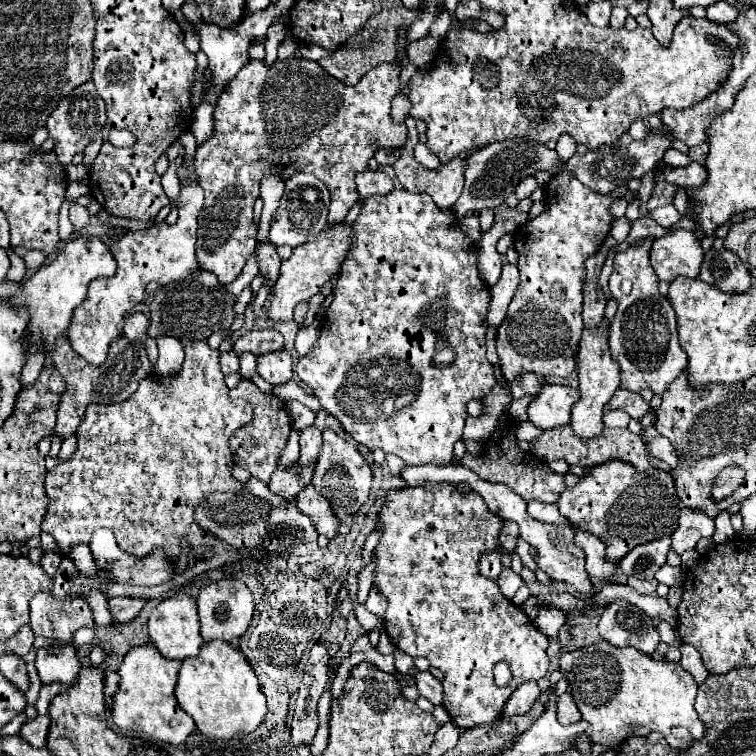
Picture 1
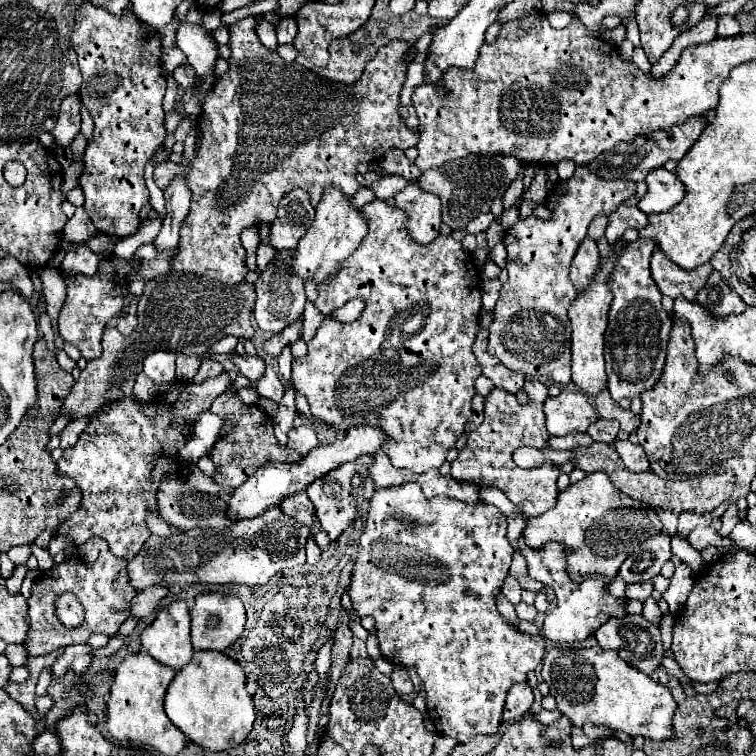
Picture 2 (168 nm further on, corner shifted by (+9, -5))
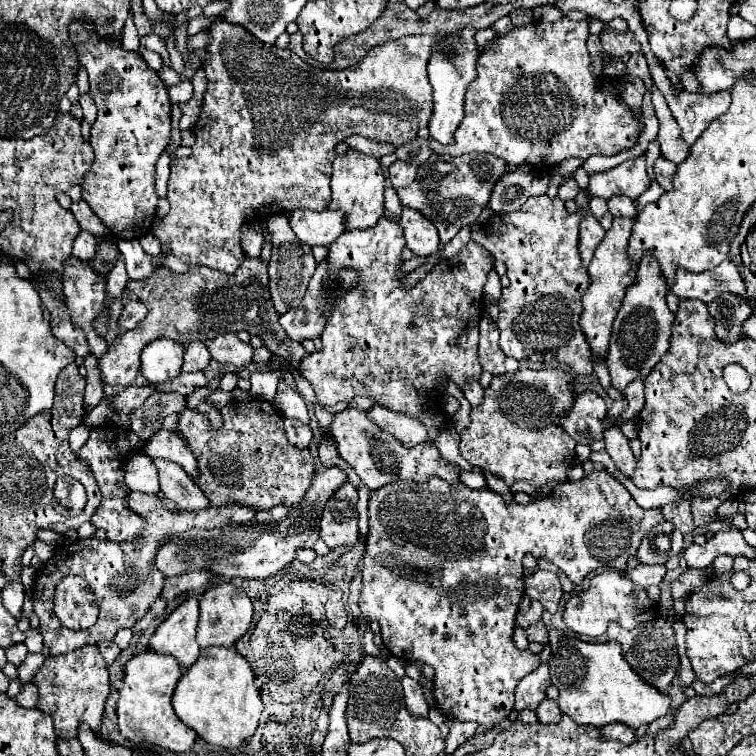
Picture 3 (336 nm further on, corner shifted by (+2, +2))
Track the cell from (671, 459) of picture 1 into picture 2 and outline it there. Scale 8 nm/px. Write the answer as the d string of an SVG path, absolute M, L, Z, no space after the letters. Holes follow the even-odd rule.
M616 440L616 450L620 452L620 458L632 472L642 472L650 468L650 460L644 454L644 448L640 444L632 444L630 440Z

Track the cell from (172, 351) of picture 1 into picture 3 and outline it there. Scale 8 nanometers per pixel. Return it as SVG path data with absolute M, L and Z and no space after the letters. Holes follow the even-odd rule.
M157 339L143 349L141 373L149 383L163 383L181 373L185 347L173 339Z

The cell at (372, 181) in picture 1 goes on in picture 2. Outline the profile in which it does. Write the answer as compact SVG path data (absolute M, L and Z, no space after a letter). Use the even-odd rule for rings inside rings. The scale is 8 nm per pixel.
M386 174L384 178L366 184L366 188L370 188L370 190L376 194L376 198L388 200L388 198L392 198L396 192L400 192L400 188L404 188L404 184L408 184L408 182L406 182L402 176Z

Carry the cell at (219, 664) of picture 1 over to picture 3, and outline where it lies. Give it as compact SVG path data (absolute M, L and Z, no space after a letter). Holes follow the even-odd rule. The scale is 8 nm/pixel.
M207 647L195 665L187 669L187 675L179 679L173 693L173 709L209 745L239 747L255 735L265 709L253 681L255 675L249 663L233 647Z

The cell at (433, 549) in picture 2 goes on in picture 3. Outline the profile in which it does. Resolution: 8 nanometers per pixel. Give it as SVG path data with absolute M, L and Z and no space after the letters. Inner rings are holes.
M593 471L577 483L565 481L563 485L555 487L553 493L547 495L545 499L535 499L535 501L529 501L527 505L519 505L515 501L505 503L499 493L495 493L487 487L473 491L463 483L451 485L437 477L429 479L427 483L399 481L395 485L385 485L383 489L373 491L369 497L369 535L367 535L367 549L363 555L363 569L361 569L363 571L363 589L359 595L359 609L367 621L379 621L383 643L395 657L399 657L399 659L405 657L407 661L423 661L435 669L435 681L433 681L435 691L433 693L435 693L437 705L443 715L447 715L451 719L459 719L459 721L475 721L479 725L493 727L493 725L499 725L505 717L509 717L509 713L513 711L513 703L515 703L513 691L515 691L517 683L523 679L523 675L535 671L541 663L539 655L527 655L525 651L519 651L513 643L513 637L507 637L507 635L513 635L513 619L519 609L519 601L523 599L523 561L521 559L527 553L531 553L535 559L549 559L571 579L571 583L575 587L579 587L583 577L595 569L611 567L611 569L623 571L627 567L627 559L637 551L643 533L647 533L647 527L641 525L645 521L643 517L663 517L663 513L661 513L661 509L639 507L635 503L635 499L631 497L631 493L607 471ZM483 501L487 501L491 505L485 509ZM485 525L487 525L487 529L485 529Z

